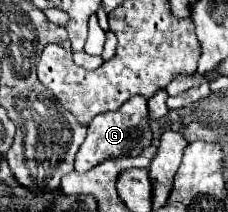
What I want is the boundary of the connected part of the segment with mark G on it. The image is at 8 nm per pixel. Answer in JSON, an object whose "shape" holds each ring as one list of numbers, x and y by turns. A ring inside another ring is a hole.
{"shape":[[141,96,129,98,119,110,105,112,95,116,91,122,91,138,85,138,81,144,77,158,75,158,75,170,85,172,97,166,97,162,105,162,105,158,117,158,117,156,137,156,143,148,151,144,151,130,149,130,149,118,147,118,147,100]]}

